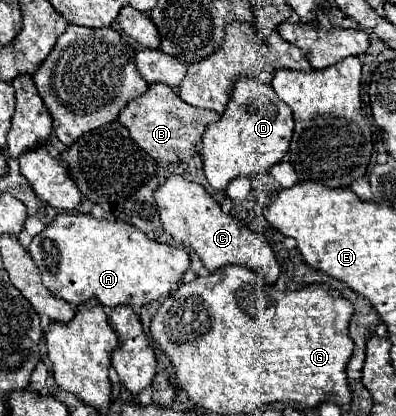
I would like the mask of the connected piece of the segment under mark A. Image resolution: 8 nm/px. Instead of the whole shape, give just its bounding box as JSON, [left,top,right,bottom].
[29,213,191,309]

